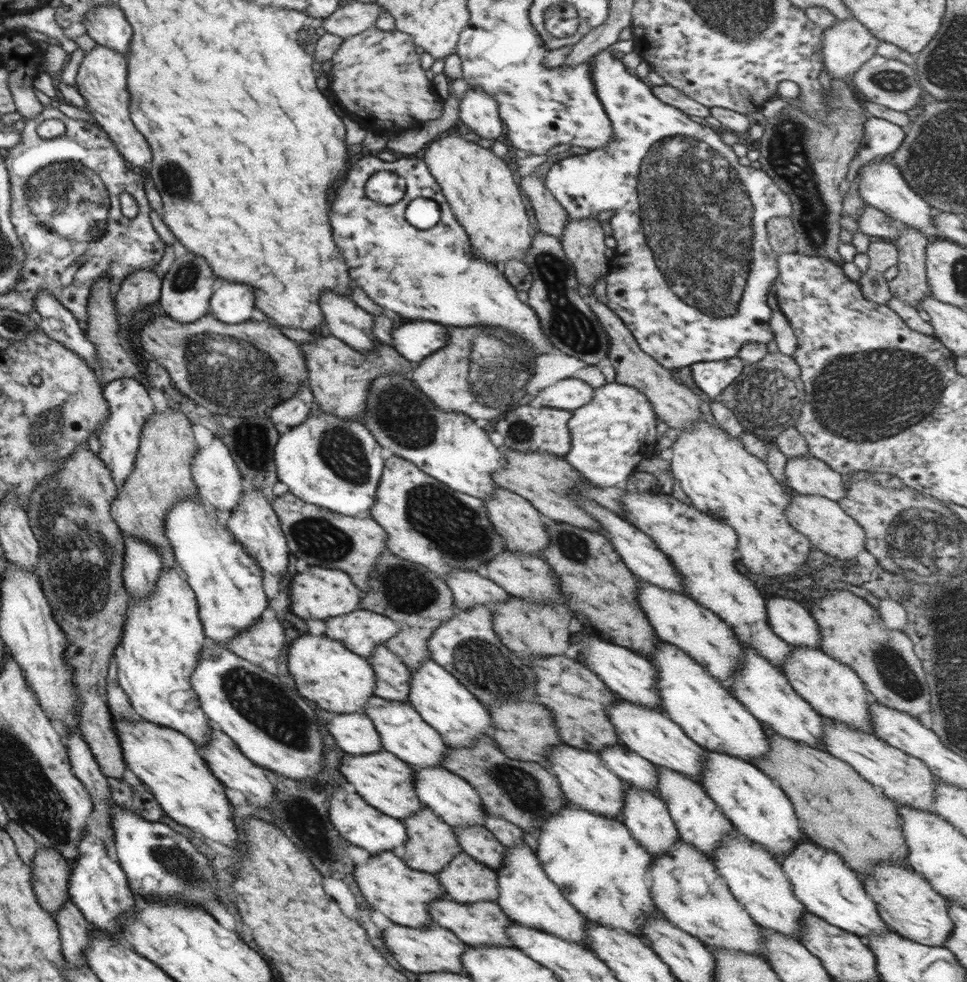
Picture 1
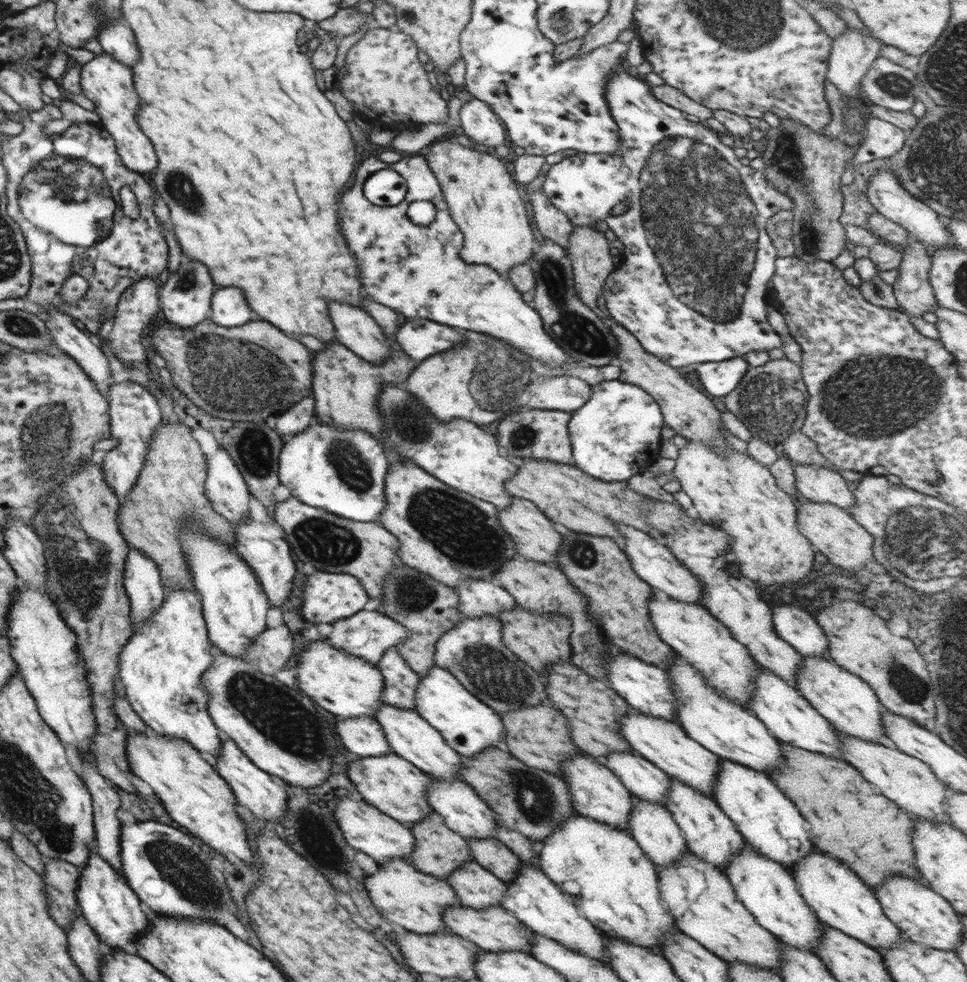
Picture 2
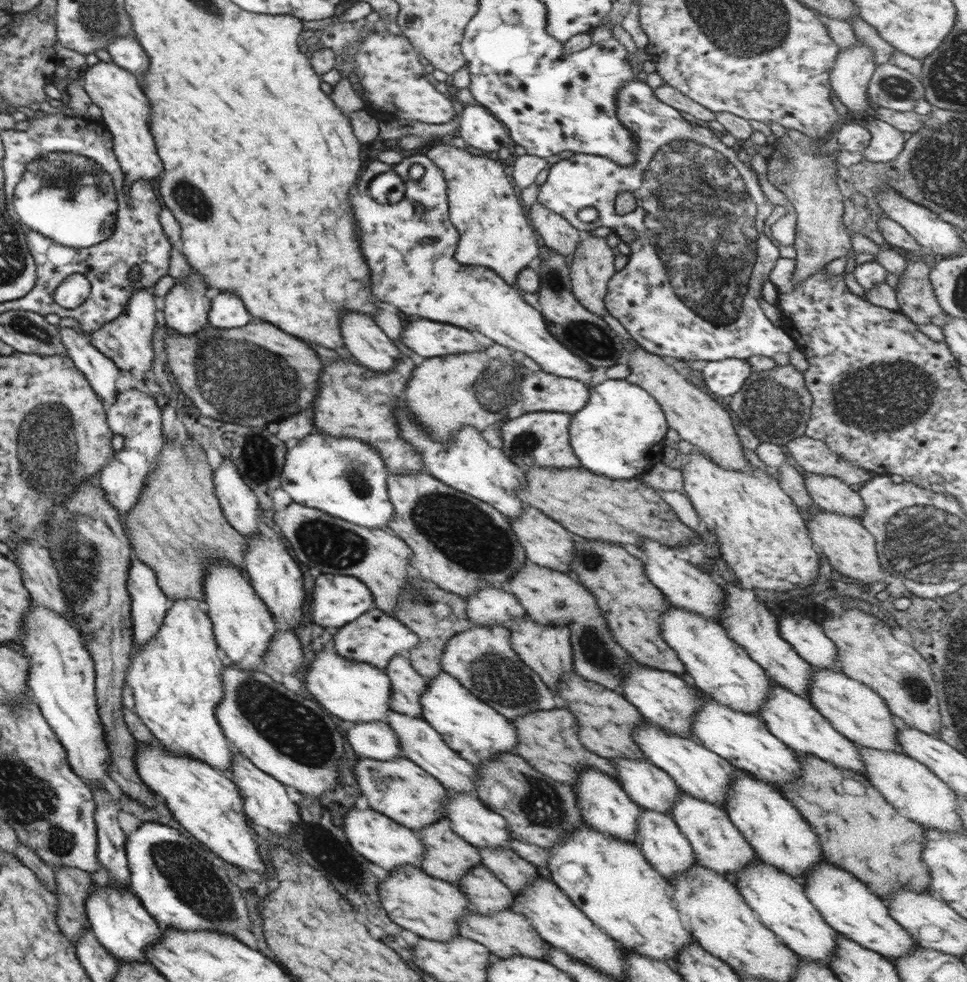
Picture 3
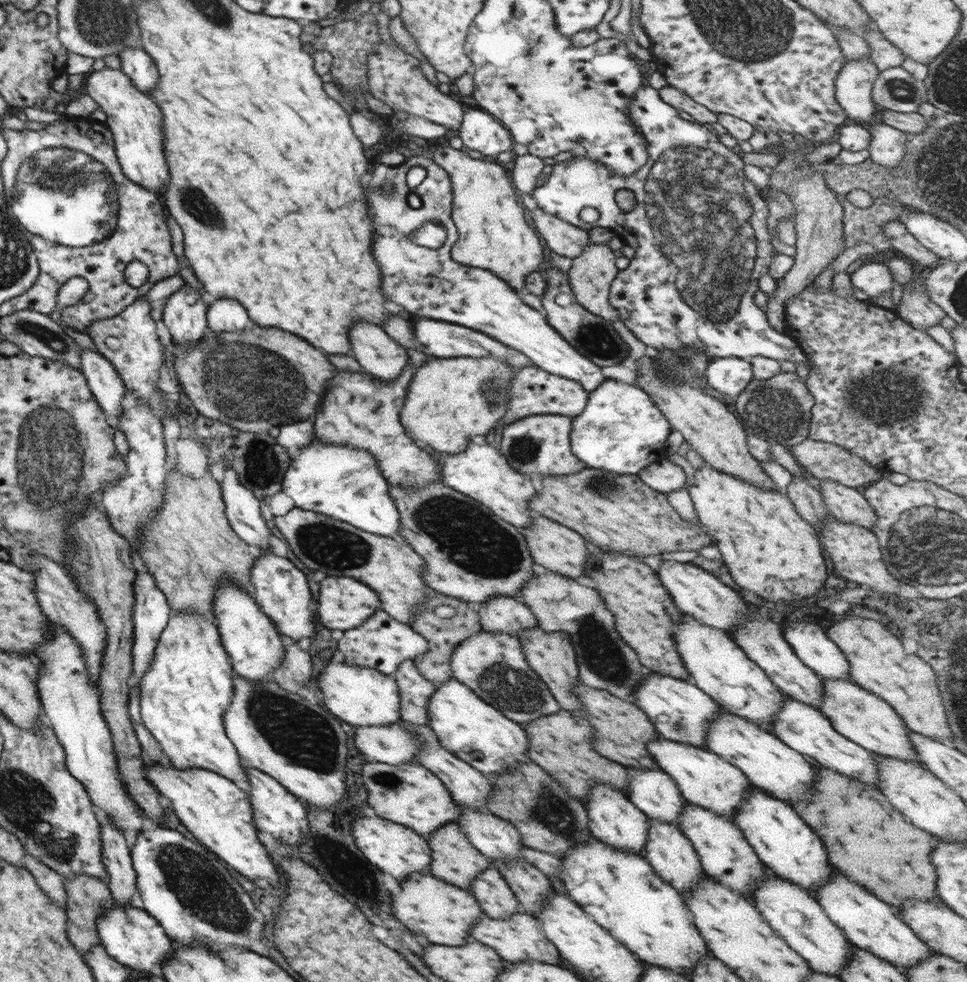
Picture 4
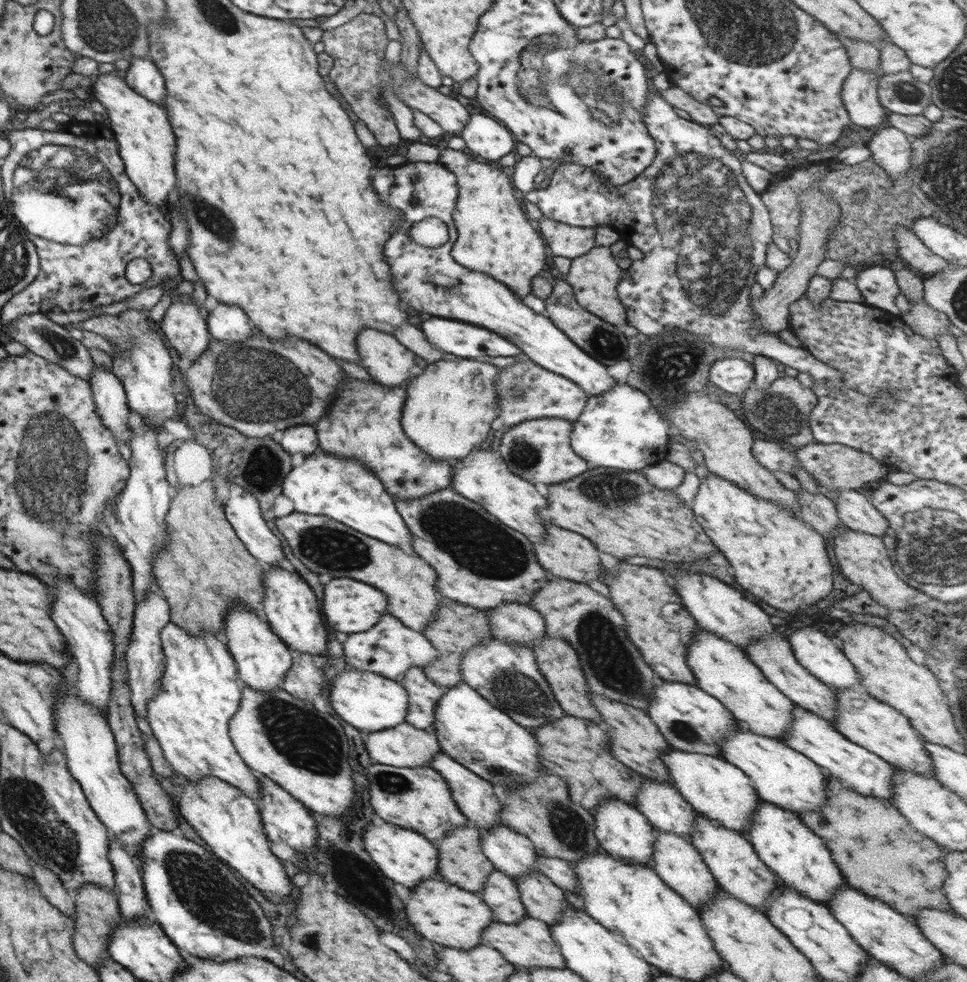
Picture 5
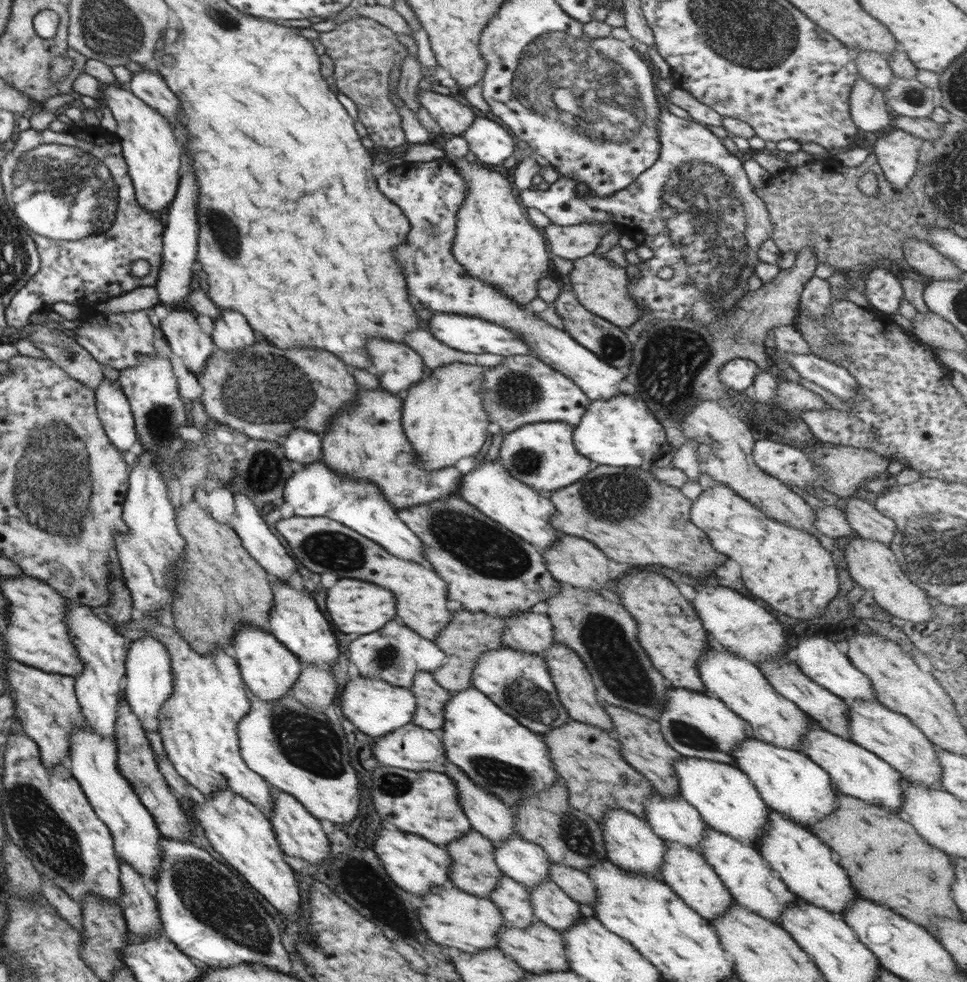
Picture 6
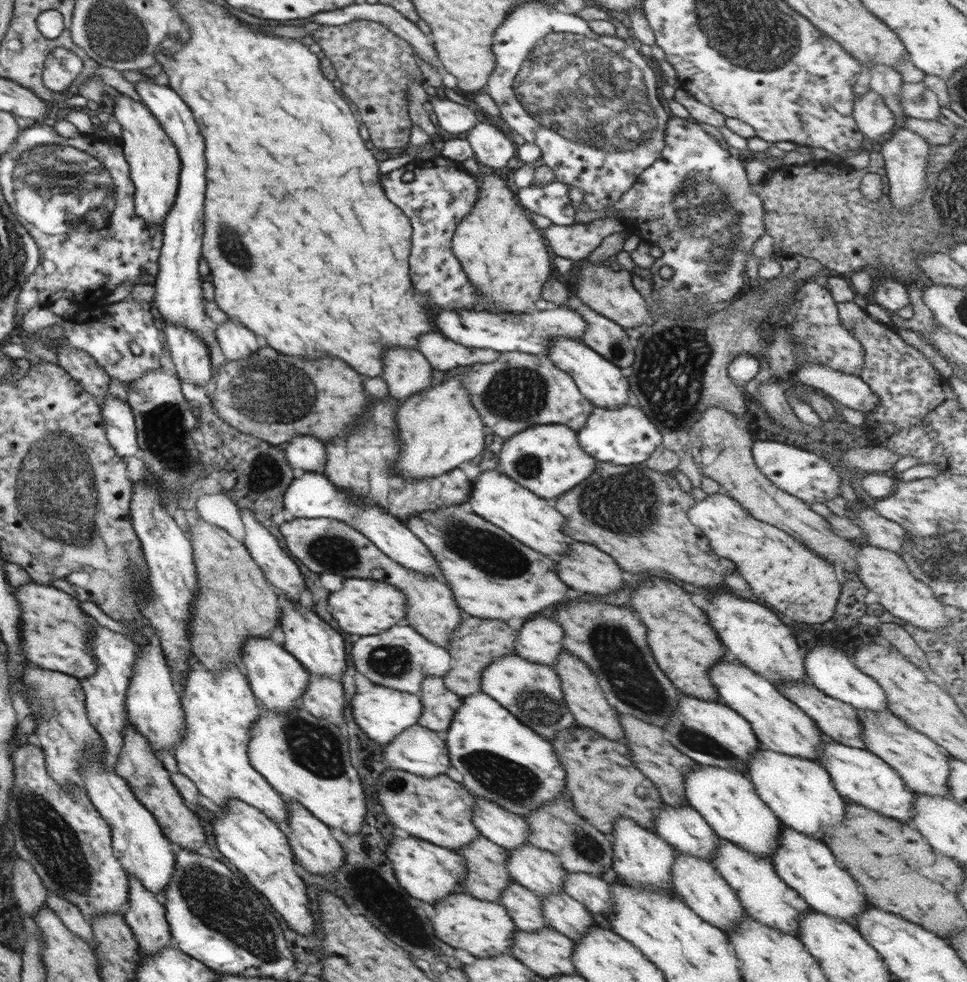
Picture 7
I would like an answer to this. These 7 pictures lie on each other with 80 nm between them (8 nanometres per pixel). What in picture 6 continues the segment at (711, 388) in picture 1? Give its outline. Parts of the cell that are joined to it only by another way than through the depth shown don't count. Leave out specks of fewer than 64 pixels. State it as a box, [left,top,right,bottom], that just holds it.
[719,358,758,394]

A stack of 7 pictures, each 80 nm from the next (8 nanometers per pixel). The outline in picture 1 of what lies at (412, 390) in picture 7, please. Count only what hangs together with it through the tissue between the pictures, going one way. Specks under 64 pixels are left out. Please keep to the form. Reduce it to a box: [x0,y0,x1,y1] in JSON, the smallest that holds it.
[320,292,380,352]

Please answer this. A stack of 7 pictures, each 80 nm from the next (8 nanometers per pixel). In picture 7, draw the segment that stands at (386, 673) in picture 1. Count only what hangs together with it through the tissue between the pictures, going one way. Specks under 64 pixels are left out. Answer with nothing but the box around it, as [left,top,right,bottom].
[417,676,462,734]

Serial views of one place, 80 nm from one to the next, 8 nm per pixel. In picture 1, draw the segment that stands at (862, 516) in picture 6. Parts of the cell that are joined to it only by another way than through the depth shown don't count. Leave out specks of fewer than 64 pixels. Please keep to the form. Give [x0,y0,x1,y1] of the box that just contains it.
[786,455,847,502]

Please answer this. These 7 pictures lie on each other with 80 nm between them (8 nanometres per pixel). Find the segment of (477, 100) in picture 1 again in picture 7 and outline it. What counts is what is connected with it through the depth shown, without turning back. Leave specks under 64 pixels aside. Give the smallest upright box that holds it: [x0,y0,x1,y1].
[467,119,516,168]

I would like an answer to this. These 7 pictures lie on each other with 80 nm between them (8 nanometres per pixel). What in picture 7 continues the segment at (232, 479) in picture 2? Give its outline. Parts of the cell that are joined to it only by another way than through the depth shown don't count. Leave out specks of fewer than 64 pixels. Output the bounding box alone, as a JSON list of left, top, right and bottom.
[241,509,307,603]

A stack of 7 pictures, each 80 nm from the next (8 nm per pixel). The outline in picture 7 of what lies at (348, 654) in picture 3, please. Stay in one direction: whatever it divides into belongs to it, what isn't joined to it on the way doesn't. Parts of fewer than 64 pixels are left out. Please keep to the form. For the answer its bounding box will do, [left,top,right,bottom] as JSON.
[350,623,453,695]

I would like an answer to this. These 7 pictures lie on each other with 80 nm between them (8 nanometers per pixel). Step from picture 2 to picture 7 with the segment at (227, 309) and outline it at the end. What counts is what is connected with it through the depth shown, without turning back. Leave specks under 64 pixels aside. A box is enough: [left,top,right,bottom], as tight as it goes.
[215,318,259,361]

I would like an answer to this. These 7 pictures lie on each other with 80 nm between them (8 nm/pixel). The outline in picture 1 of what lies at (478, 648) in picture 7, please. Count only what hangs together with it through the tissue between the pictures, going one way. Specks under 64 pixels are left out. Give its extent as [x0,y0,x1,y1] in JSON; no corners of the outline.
[359,549,455,670]

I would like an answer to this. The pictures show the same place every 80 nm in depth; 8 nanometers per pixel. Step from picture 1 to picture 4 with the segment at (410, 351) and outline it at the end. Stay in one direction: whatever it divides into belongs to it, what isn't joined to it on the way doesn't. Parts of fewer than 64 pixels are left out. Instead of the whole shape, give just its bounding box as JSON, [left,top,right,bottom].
[414,320,506,358]

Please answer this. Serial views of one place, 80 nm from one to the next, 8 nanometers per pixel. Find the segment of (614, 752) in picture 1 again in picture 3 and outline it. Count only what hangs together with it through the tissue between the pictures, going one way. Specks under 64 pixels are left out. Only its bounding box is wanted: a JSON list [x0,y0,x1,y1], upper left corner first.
[610,757,680,814]

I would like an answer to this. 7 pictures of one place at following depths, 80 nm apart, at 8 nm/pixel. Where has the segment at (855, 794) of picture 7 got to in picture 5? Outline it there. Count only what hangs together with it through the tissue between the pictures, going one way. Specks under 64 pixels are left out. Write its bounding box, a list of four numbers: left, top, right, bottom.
[783,706,893,802]

